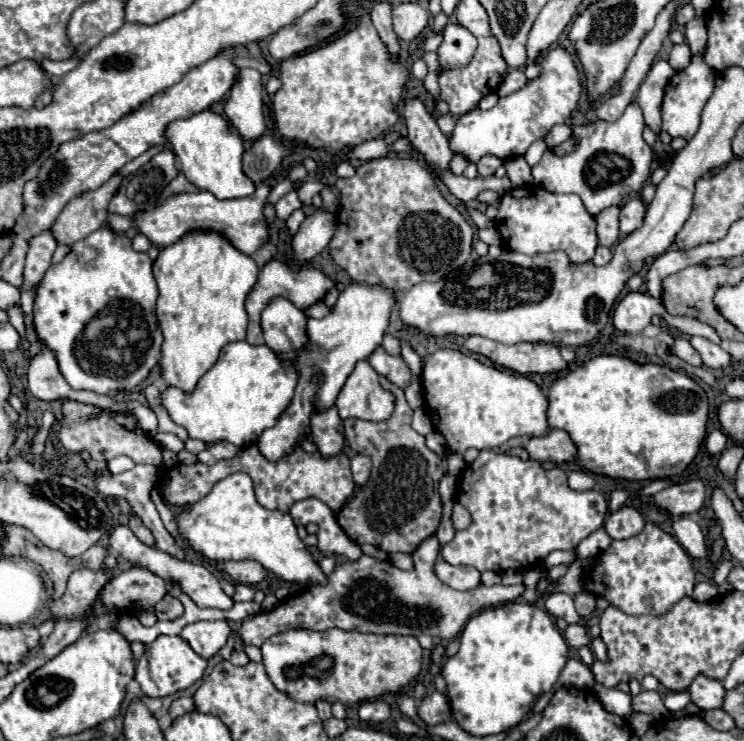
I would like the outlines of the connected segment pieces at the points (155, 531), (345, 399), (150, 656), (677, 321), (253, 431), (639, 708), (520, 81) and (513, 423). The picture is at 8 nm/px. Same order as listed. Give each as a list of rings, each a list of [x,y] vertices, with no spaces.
[[[136,464],[132,470],[122,472],[122,474],[116,474],[116,476],[96,476],[94,482],[96,482],[96,486],[98,486],[98,490],[100,490],[102,494],[112,496],[112,498],[116,498],[116,496],[126,498],[126,500],[132,504],[134,512],[142,518],[144,526],[152,532],[152,536],[154,536],[154,540],[156,540],[156,548],[160,548],[162,552],[168,552],[170,556],[176,556],[176,558],[182,560],[182,558],[184,558],[184,550],[174,544],[174,538],[172,538],[172,536],[168,534],[168,530],[164,528],[164,524],[162,524],[162,520],[160,520],[160,516],[158,516],[158,510],[156,510],[154,502],[150,500],[150,490],[156,486],[158,478],[160,478],[160,470],[158,470],[156,466],[140,466],[140,464]]]
[[[360,360],[338,394],[336,408],[342,420],[362,418],[380,422],[390,418],[394,410],[394,396],[380,386],[376,370],[366,360]]]
[[[158,636],[152,644],[144,646],[142,658],[136,662],[136,680],[144,696],[164,698],[192,686],[204,676],[204,670],[206,660],[200,658],[180,636]]]
[[[668,314],[668,324],[670,324],[672,328],[684,332],[684,334],[690,334],[690,336],[702,336],[702,338],[712,340],[714,344],[720,344],[720,342],[722,342],[720,336],[718,336],[708,324],[702,324],[702,322],[698,322],[698,320],[692,320],[692,318],[680,318],[680,316],[674,318],[674,316]]]
[[[242,340],[230,342],[220,350],[216,364],[200,378],[192,394],[166,388],[162,392],[162,404],[170,418],[188,430],[190,438],[198,438],[206,444],[228,440],[242,448],[254,444],[262,430],[278,422],[294,396],[296,382],[298,370],[290,360],[282,360],[266,344],[252,346]]]
[[[642,690],[640,694],[632,696],[632,708],[634,712],[642,712],[642,714],[650,714],[654,718],[668,718],[670,712],[666,710],[662,696],[658,692],[648,692]]]
[[[510,70],[508,76],[504,78],[504,82],[502,82],[500,88],[498,88],[498,96],[504,98],[504,94],[512,94],[512,92],[520,90],[520,86],[524,86],[526,82],[528,82],[528,78],[524,76],[524,72],[520,72],[520,70]]]
[[[436,350],[424,362],[422,372],[424,410],[432,418],[434,428],[446,438],[448,446],[448,474],[460,474],[464,466],[464,452],[468,448],[498,448],[514,436],[532,438],[550,430],[546,410],[548,398],[526,376],[502,372],[486,366],[476,358],[458,350]]]

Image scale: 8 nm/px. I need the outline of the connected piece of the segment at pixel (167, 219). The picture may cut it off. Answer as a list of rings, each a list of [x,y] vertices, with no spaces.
[[[262,184],[256,192],[248,198],[234,198],[234,200],[218,200],[210,192],[188,192],[168,198],[164,204],[150,212],[138,212],[138,228],[154,246],[170,246],[176,244],[180,238],[190,234],[192,230],[200,232],[216,232],[224,236],[234,248],[244,254],[252,254],[268,240],[268,228],[264,222],[264,200],[270,194],[270,186]]]

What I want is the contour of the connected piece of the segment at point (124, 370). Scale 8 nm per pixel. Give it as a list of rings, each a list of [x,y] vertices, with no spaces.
[[[104,224],[88,238],[72,244],[70,252],[58,266],[48,268],[34,298],[36,334],[56,352],[60,372],[74,390],[92,390],[98,394],[132,390],[148,378],[160,358],[162,332],[158,332],[158,320],[154,314],[156,298],[158,288],[150,256],[132,250],[132,240],[126,234],[116,234]]]

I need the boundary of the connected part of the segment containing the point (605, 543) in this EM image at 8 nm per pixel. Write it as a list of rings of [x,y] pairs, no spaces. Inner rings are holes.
[[[604,528],[592,532],[588,538],[584,538],[584,542],[580,542],[580,546],[576,548],[576,558],[584,560],[584,558],[594,558],[598,556],[602,550],[606,550],[610,546],[610,536],[606,534]]]

